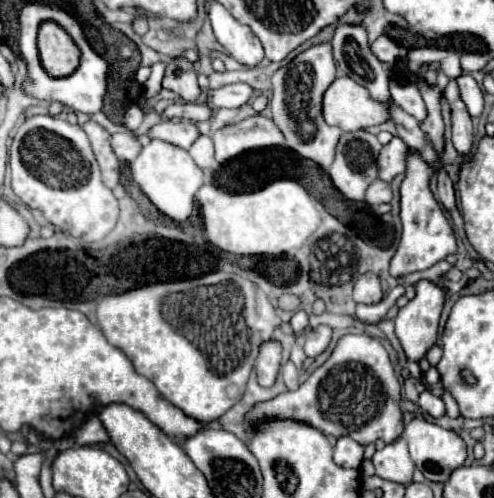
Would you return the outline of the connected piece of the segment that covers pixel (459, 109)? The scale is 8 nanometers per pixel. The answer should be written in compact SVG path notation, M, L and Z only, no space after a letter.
M452 79L446 87L444 97L450 103L452 109L452 143L458 155L468 155L472 149L472 119L464 107L464 103L458 99L458 87L456 81Z

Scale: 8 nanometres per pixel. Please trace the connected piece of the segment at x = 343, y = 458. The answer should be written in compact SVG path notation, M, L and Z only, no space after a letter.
M340 437L334 447L334 463L340 467L358 469L362 463L362 455L364 455L364 445L356 443L350 437Z

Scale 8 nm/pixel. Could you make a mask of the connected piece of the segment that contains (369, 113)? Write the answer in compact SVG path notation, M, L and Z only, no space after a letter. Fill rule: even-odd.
M350 77L336 79L324 93L324 121L342 131L358 131L382 125L390 119L388 103L370 99L370 91Z

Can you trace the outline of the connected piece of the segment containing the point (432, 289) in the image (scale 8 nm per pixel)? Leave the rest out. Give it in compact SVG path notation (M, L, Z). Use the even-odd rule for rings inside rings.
M418 281L416 297L406 307L402 307L398 317L394 319L394 323L396 323L396 337L400 339L400 345L402 345L408 361L416 361L418 363L420 359L424 359L428 349L436 343L442 305L444 305L444 289L434 285L434 283L430 283L430 281Z

